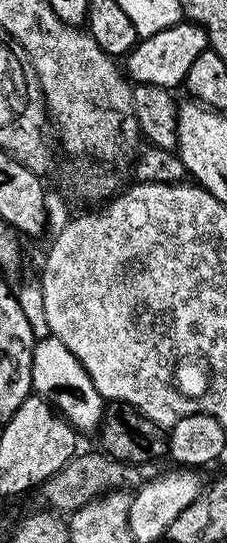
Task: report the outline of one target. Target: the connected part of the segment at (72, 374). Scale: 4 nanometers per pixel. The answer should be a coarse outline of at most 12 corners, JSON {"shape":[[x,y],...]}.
{"shape":[[38,338],[33,391],[78,432],[96,432],[99,389],[63,345]]}

